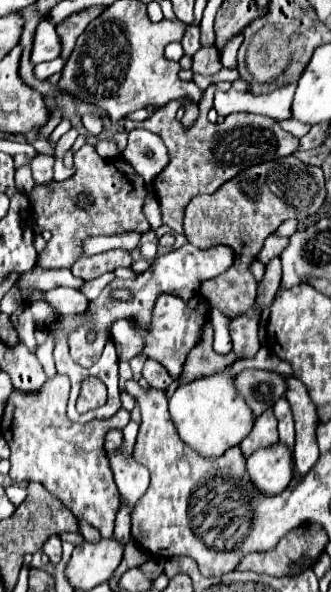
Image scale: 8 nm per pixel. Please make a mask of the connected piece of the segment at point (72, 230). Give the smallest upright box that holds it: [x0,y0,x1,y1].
[29,145,150,269]

